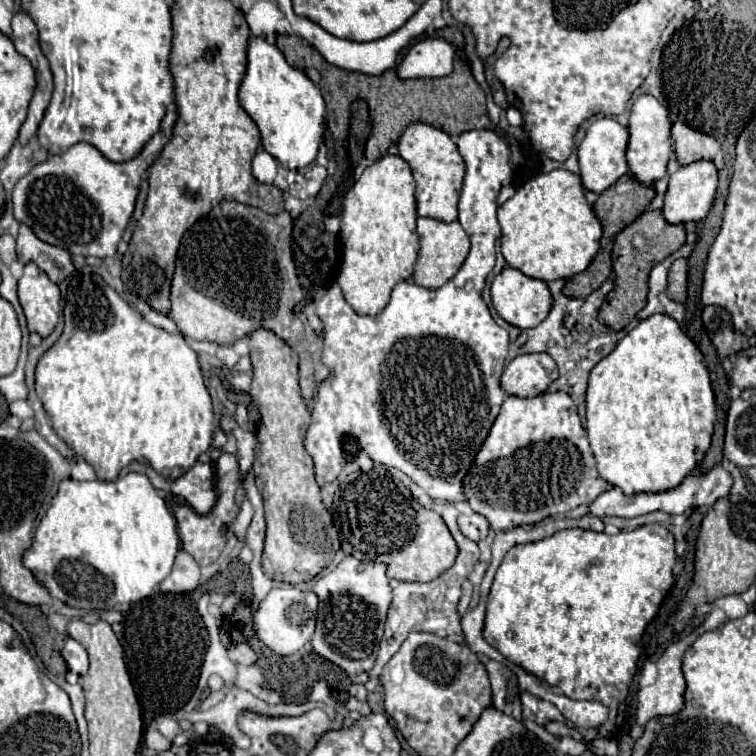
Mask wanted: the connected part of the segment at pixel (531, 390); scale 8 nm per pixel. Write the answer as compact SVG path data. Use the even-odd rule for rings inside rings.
M547 353L519 355L501 375L501 387L515 397L535 397L547 391L547 387L559 377L559 367Z

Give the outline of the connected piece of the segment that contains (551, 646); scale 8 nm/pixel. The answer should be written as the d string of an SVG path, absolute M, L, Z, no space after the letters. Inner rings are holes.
M659 523L617 535L563 529L547 539L515 545L507 551L491 585L483 637L505 659L551 687L559 687L569 699L593 699L609 707L607 723L599 727L599 733L601 737L615 737L625 721L625 699L637 671L641 635L675 583L675 561L675 537Z

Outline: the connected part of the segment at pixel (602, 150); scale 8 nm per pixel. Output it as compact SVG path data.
M601 117L591 123L585 139L581 141L581 145L577 149L579 177L581 177L581 183L585 189L589 189L593 193L603 193L605 189L609 189L613 183L617 183L629 171L627 161L625 161L627 141L629 141L627 129L621 127L615 119Z

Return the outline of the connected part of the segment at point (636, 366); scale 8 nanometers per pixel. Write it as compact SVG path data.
M655 313L633 327L617 347L603 357L589 375L587 389L587 435L603 481L619 487L625 495L659 493L677 487L693 471L711 443L716 419L715 395L707 363L699 347L681 331L669 315Z

